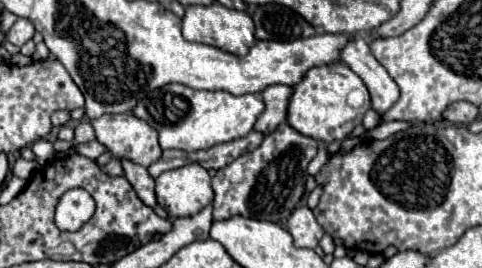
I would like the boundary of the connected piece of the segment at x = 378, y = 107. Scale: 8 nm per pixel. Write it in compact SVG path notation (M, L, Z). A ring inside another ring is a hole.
M350 36L348 44L340 52L340 62L344 62L352 72L356 72L362 78L370 92L372 108L378 114L384 114L398 100L400 90L396 82L388 76L384 66L372 56L370 46L362 36Z

